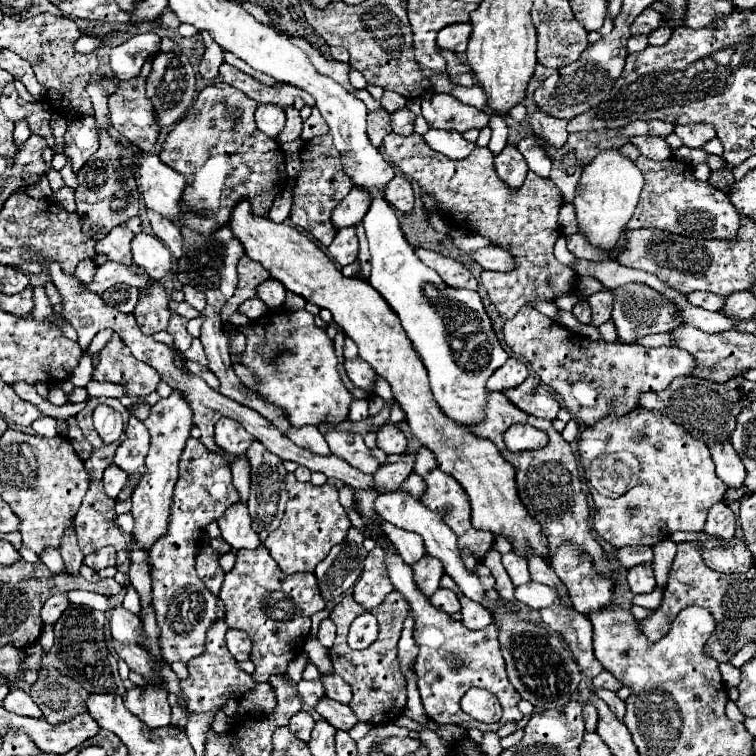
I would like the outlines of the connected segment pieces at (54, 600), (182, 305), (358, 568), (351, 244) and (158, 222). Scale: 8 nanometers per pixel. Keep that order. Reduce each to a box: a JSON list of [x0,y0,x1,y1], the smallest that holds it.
[[42,594,68,624],[170,300,200,318],[314,526,368,600],[328,226,358,266],[148,210,184,258]]

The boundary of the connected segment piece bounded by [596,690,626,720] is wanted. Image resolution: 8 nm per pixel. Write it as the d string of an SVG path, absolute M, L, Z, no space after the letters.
M596 690L596 694L610 706L610 710L622 720L624 718L624 714L626 714L626 706L624 706L624 700L620 700L614 692L610 692L610 690Z

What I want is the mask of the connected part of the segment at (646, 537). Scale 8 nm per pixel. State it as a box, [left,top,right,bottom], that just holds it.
[580,408,726,546]

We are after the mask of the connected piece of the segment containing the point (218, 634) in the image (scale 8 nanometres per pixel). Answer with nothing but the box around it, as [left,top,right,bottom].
[182,620,258,712]

